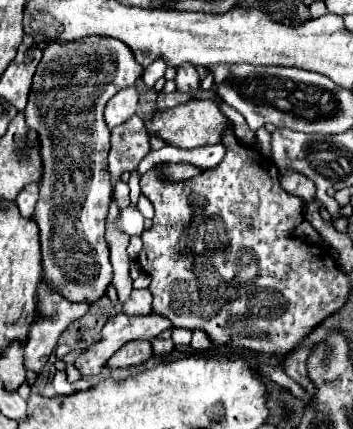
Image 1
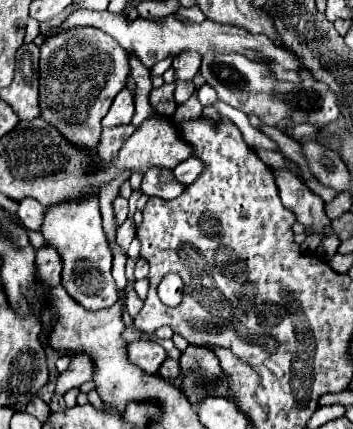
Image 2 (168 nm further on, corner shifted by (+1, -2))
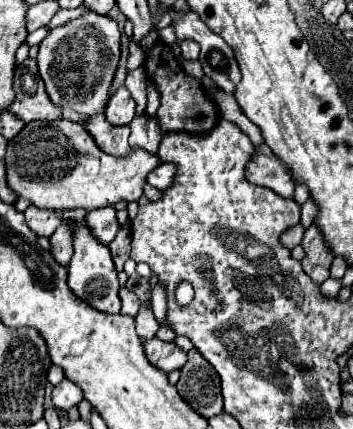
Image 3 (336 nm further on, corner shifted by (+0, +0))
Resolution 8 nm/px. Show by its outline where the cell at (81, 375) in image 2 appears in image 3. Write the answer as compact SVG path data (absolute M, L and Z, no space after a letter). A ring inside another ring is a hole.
M64 378L58 386L54 386L54 392L52 392L52 402L56 408L72 408L76 406L78 402L82 400L82 390L78 384L74 384L72 380Z

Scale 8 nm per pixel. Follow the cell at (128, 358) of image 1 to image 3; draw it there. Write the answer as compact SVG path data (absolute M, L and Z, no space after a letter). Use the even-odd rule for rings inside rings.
M150 338L144 342L144 354L148 362L166 374L178 370L186 362L186 352L182 352L174 342L162 342L158 338Z

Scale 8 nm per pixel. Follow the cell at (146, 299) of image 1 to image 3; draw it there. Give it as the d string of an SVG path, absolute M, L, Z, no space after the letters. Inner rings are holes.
M120 288L120 298L122 298L122 310L120 312L134 318L138 314L138 308L140 308L140 298L126 288Z

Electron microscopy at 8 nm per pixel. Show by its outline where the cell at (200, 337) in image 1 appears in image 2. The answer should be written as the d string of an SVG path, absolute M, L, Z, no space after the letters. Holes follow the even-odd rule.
M189 346L181 358L181 372L183 372L183 392L189 398L193 406L201 404L207 396L209 388L217 388L223 380L223 370L219 366L219 360L213 356L209 348L201 346Z

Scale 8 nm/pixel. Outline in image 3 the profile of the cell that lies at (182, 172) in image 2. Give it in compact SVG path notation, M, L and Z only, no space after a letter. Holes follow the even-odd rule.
M172 162L160 164L152 174L148 174L148 184L154 188L160 188L160 190L168 190L176 176L176 170L178 170L178 166L174 164L174 172L172 172Z

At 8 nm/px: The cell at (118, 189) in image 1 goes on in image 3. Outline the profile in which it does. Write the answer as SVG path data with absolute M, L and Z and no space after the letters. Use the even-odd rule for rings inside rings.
M104 206L104 208L90 210L84 220L88 222L90 230L98 236L98 240L102 244L110 244L114 240L114 236L118 234L118 230L120 230L114 206Z

